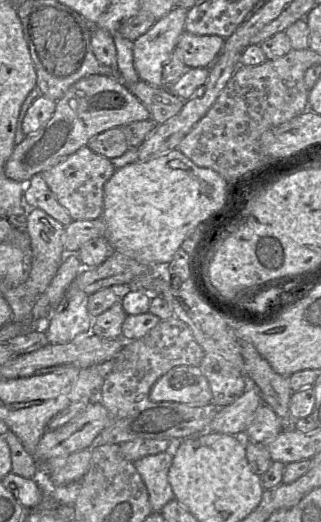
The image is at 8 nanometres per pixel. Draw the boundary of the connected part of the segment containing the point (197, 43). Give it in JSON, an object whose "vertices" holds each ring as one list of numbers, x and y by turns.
{"vertices":[[184,31,175,52,187,67,209,67,220,53,224,40,218,35,194,35]]}

